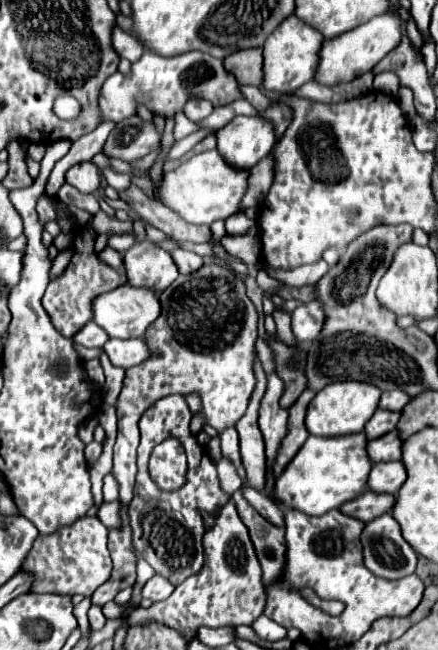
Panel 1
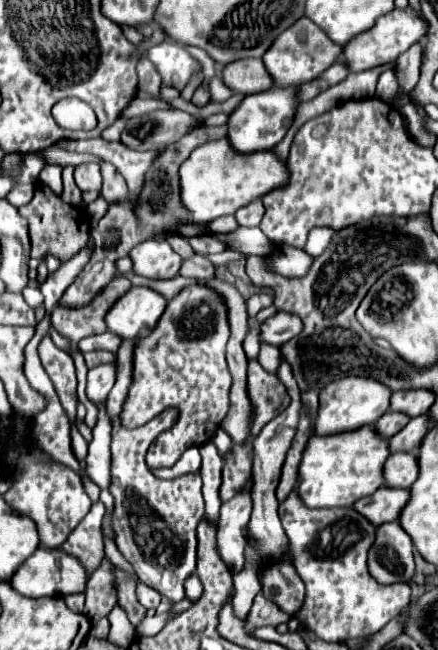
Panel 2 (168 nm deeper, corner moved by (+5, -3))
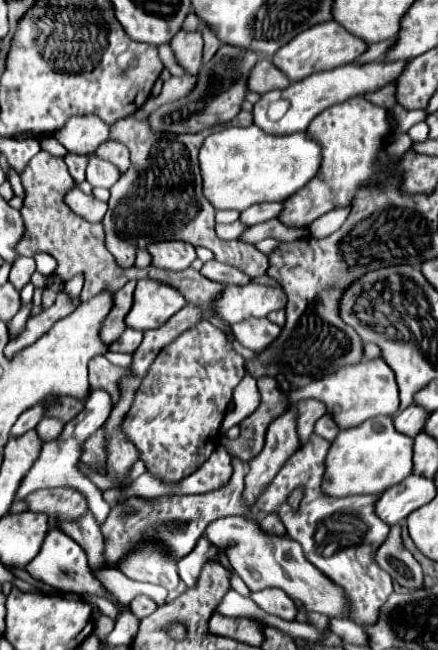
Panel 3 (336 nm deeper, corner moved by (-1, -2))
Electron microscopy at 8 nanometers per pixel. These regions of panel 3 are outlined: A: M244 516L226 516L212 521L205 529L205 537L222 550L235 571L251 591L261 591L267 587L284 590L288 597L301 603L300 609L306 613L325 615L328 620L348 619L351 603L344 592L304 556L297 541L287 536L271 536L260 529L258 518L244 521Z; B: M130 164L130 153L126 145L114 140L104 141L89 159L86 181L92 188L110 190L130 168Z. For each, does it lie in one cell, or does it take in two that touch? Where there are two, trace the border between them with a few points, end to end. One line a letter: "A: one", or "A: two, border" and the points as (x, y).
A: one
B: two, border (95, 155), (109, 160), (123, 173)

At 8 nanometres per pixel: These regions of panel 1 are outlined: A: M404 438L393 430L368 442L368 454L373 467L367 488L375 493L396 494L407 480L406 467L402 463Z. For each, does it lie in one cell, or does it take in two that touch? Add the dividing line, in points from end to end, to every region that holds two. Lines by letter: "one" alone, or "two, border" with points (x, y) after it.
A: two, border (401, 460), (386, 460), (374, 463)

